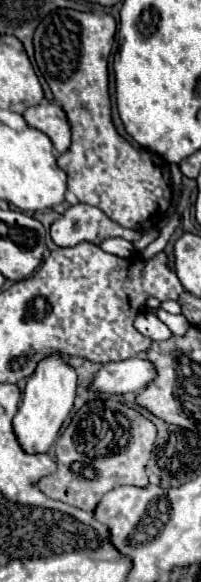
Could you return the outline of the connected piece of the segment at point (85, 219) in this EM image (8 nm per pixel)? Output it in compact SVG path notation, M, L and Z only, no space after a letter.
M89 204L71 206L59 220L51 224L51 238L61 248L75 246L83 240L101 244L109 236L121 236L129 242L135 242L141 238L141 232L123 228L121 224L107 218L105 212Z

